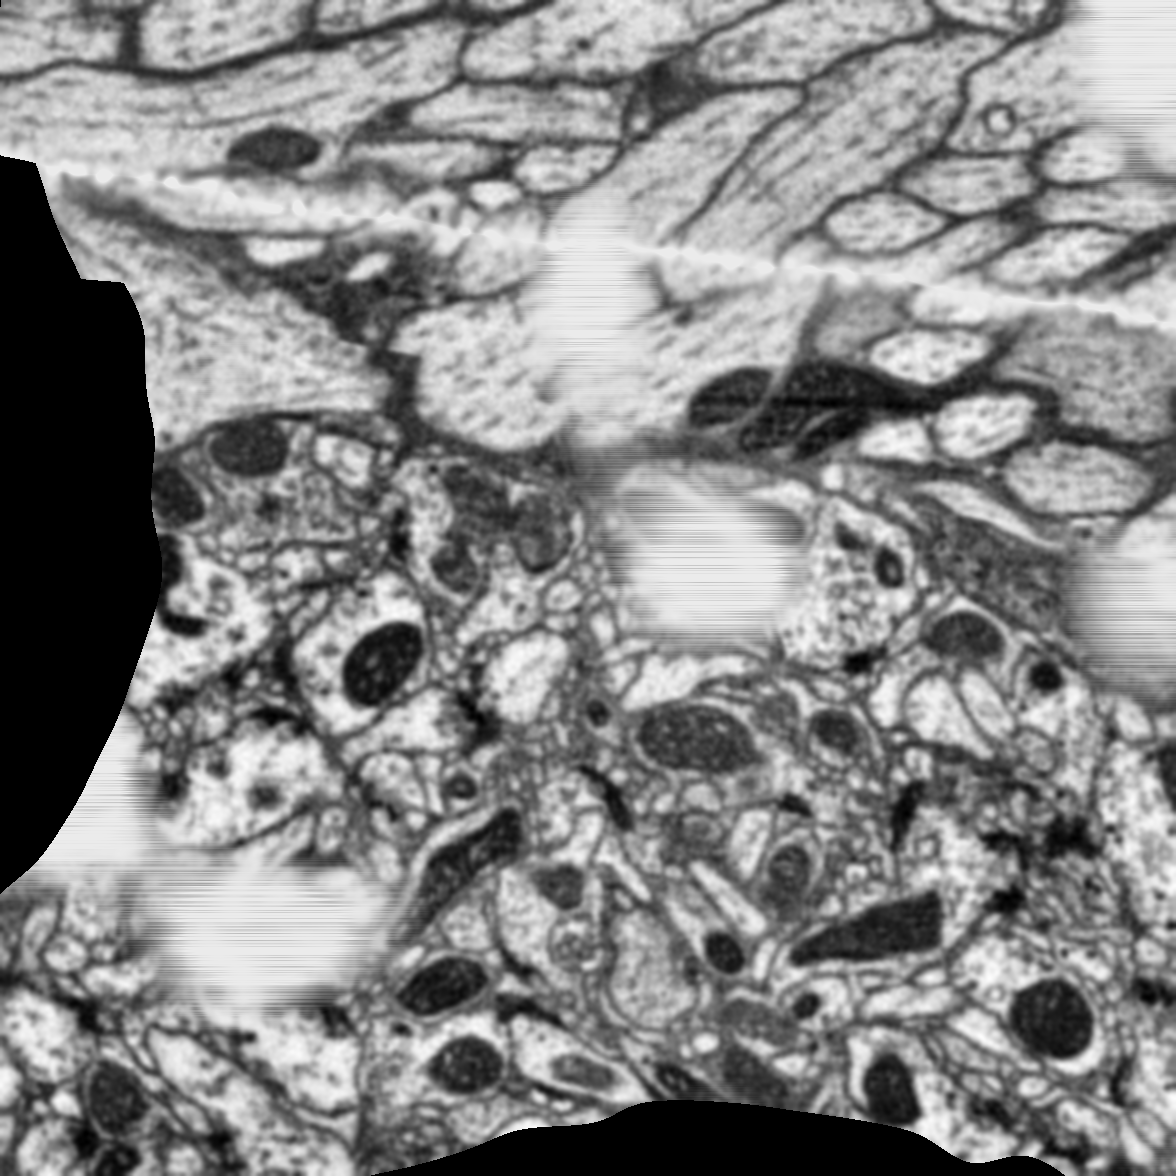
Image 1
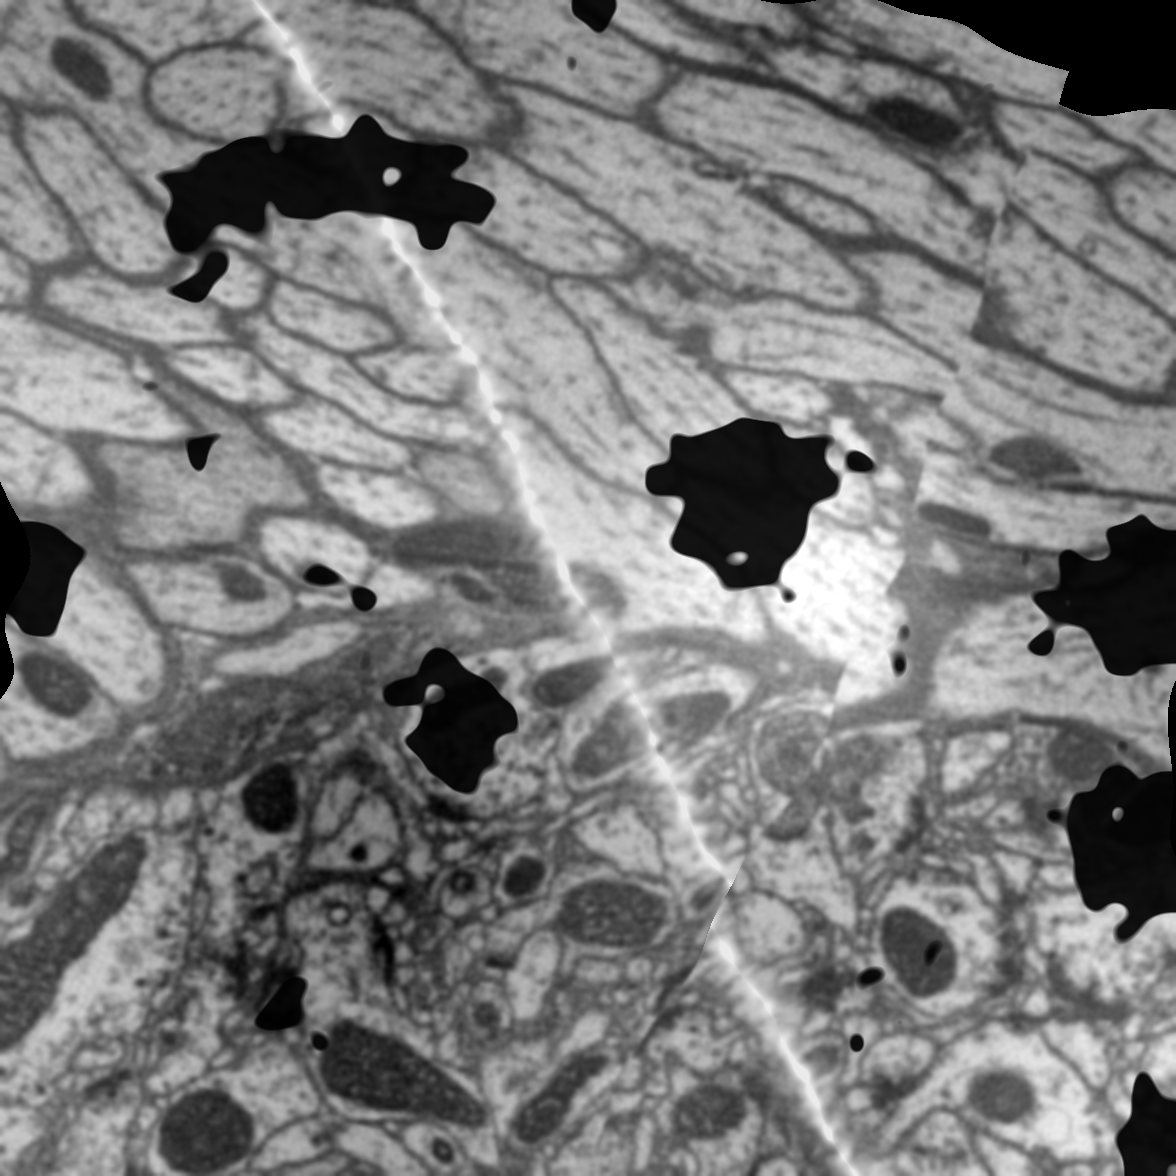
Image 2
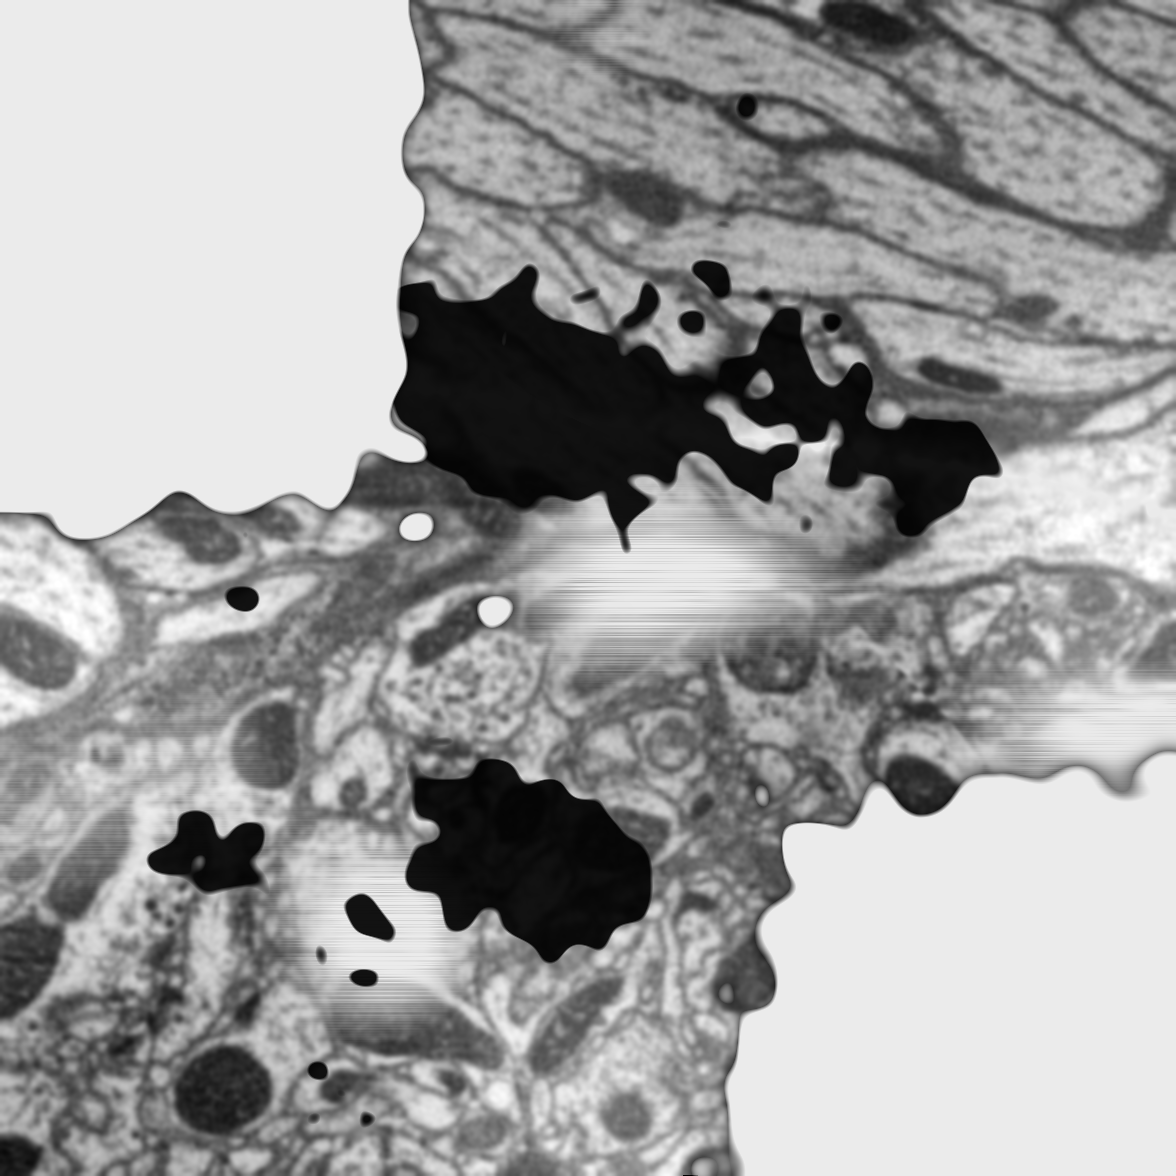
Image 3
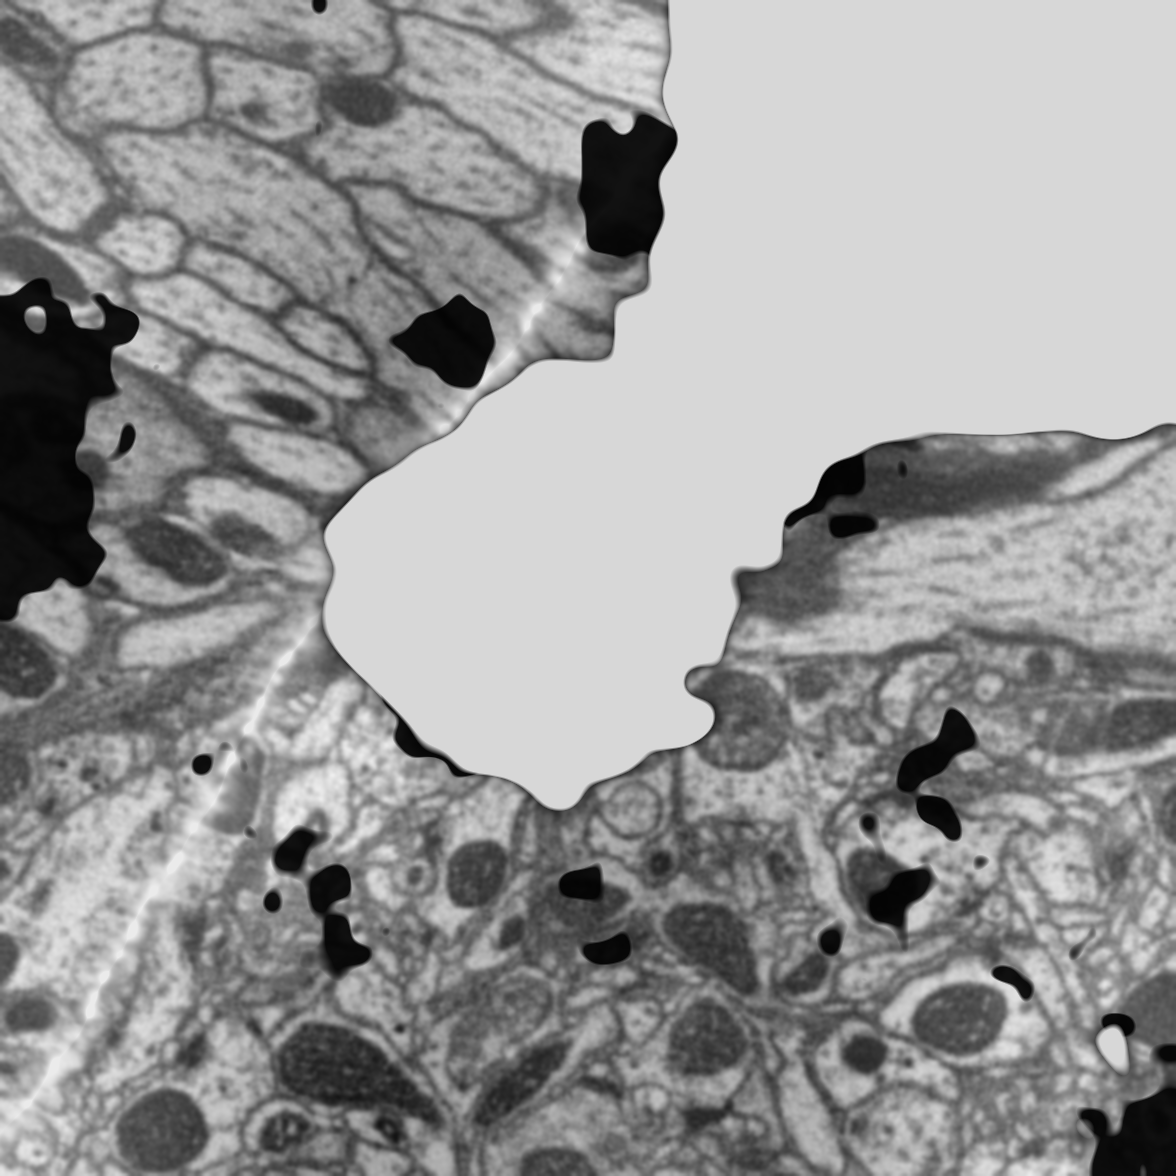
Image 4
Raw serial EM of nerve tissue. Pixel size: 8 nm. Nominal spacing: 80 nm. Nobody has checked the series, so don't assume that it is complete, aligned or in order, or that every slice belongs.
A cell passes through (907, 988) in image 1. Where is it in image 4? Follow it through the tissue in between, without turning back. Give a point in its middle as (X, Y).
(381, 1167)

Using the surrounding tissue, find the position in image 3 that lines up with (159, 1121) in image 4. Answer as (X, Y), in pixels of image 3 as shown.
(219, 1079)

